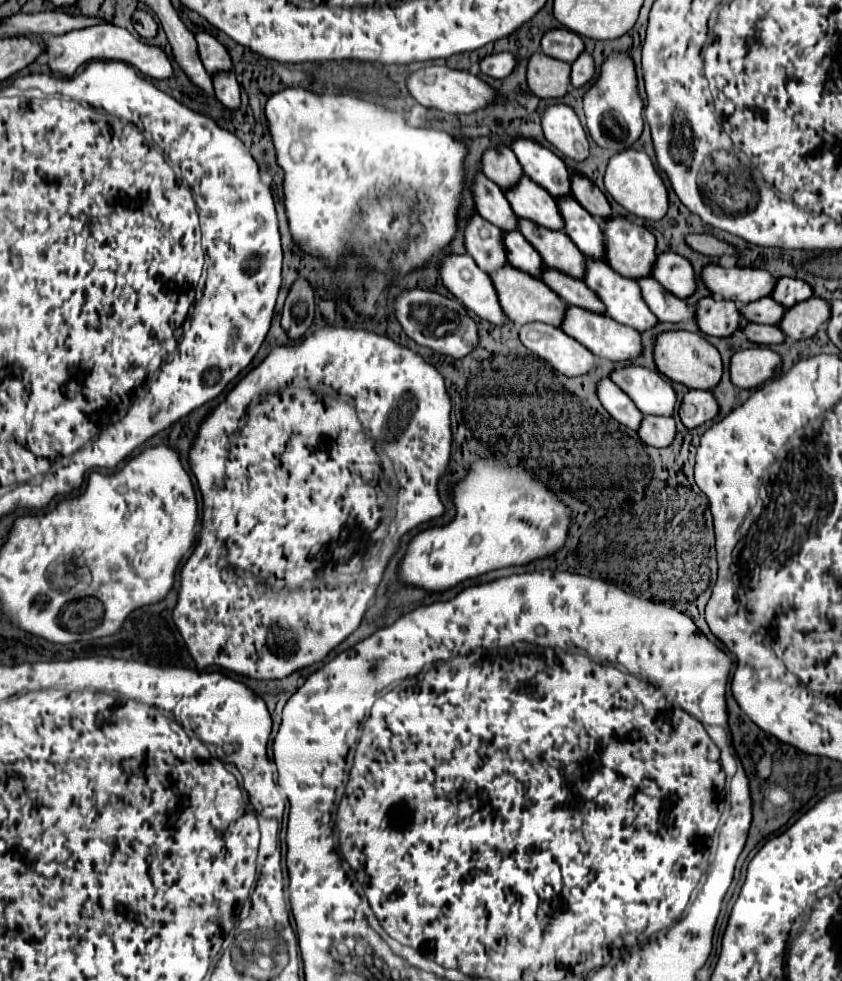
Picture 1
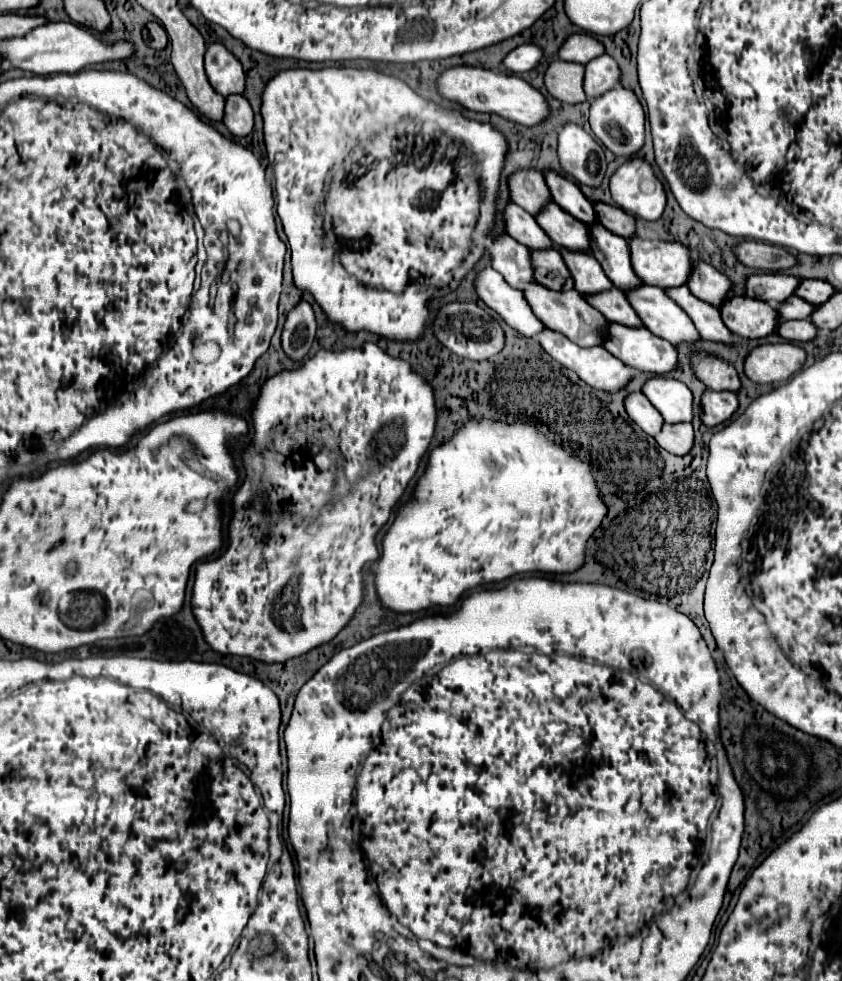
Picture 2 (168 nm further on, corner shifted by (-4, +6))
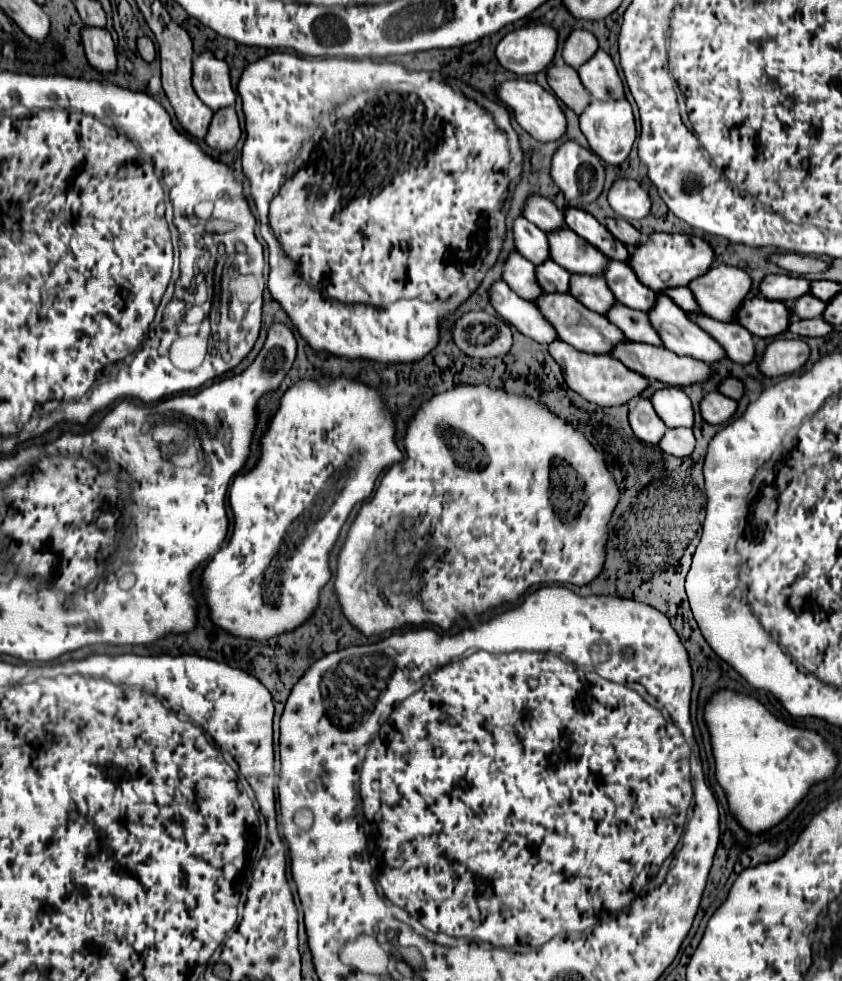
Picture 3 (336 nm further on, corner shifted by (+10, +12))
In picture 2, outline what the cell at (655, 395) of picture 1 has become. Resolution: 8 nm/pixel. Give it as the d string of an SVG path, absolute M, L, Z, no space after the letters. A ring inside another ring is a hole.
M669 376L651 378L643 386L643 394L661 412L667 424L693 420L693 394L683 382Z

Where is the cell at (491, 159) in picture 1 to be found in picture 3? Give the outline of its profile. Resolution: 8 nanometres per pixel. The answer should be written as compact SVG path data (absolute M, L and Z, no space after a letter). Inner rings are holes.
M529 194L529 200L525 200L523 204L523 216L535 226L539 226L543 232L565 226L561 210L541 194Z

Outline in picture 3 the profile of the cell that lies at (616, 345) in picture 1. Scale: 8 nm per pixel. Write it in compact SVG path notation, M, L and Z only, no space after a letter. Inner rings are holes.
M625 340L625 342L621 342L621 346L615 346L611 350L611 356L621 360L629 370L643 374L645 378L661 380L661 382L671 384L671 386L687 386L687 384L693 384L693 382L701 382L701 380L709 378L709 374L711 374L711 368L705 362L699 362L699 360L689 358L689 356L677 356L667 348L649 346L649 344L643 344L643 342Z

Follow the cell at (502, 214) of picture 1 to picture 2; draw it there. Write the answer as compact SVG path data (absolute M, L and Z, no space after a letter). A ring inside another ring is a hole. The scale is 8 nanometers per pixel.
M513 202L507 204L507 208L505 208L505 224L507 224L509 236L515 238L517 242L525 244L529 250L551 250L551 248L555 248L553 240L537 224L537 220L533 216L527 216L527 212L523 212L523 208L519 208Z

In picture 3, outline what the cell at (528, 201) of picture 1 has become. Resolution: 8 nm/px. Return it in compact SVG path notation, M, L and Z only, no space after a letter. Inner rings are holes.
M565 228L557 234L547 234L547 240L551 258L567 272L603 274L607 258L595 246L589 246L589 242L585 242L573 230Z

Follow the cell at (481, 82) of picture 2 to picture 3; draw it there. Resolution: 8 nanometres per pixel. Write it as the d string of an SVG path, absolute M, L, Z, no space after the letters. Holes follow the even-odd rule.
M505 80L495 88L495 92L497 92L499 102L513 112L517 124L525 132L529 132L533 138L537 138L541 142L549 142L549 140L557 140L557 138L563 136L563 132L565 132L565 114L561 112L559 104L557 104L557 98L551 92L543 90L537 82Z

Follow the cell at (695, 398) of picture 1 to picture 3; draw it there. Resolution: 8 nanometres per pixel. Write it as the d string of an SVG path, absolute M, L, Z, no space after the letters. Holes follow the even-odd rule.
M709 392L701 404L699 404L699 410L701 410L701 418L709 424L723 424L727 422L733 412L737 410L737 402L719 394L719 392Z

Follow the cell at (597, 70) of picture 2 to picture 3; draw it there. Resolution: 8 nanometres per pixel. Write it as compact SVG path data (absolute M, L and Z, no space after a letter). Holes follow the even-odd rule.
M597 50L591 60L579 66L577 74L593 98L623 98L621 78L607 52Z

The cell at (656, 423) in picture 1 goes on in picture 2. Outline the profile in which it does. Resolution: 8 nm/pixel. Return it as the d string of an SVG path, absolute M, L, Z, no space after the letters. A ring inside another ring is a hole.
M665 424L663 432L659 432L655 440L663 450L675 456L685 456L693 448L693 440L695 440L693 426L691 424Z

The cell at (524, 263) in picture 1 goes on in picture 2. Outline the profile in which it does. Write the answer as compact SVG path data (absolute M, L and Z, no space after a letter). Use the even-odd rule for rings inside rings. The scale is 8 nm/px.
M553 248L553 252L531 252L531 256L533 256L535 278L539 284L543 284L549 290L571 290L573 288L571 272L565 266L559 250Z

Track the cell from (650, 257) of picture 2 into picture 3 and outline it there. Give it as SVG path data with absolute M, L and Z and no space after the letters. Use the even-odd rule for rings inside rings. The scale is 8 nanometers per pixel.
M651 234L647 242L639 242L629 258L629 266L637 274L637 278L649 286L651 290L667 290L677 286L687 286L693 278L705 274L713 264L713 250L711 246L699 236L687 234Z

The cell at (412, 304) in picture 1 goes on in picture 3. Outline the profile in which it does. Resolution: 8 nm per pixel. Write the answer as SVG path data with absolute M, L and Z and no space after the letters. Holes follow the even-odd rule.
M465 312L461 314L455 324L451 326L451 336L453 336L453 342L457 344L457 348L467 354L467 356L473 356L473 358L493 358L493 356L501 356L501 354L507 354L511 344L513 344L513 338L511 338L511 328L501 322L499 316L489 316L487 312Z

